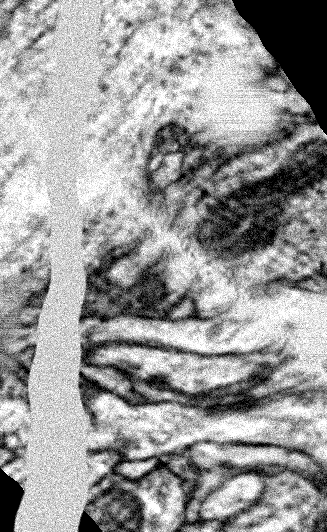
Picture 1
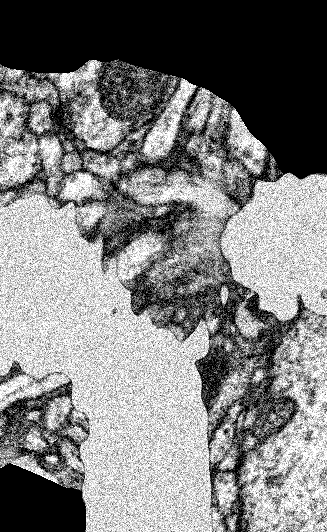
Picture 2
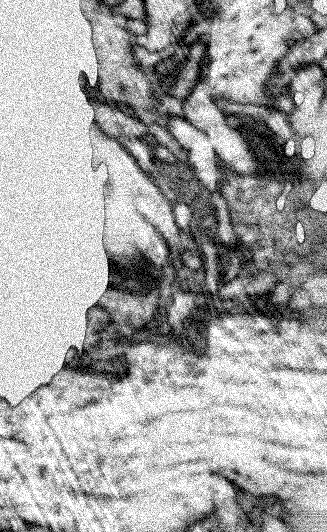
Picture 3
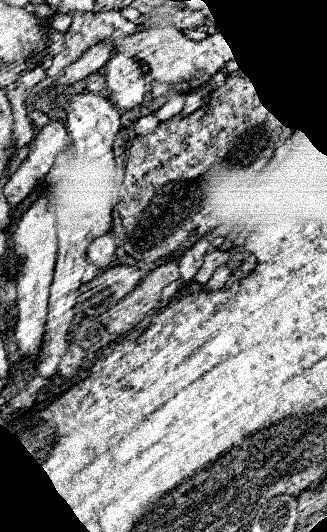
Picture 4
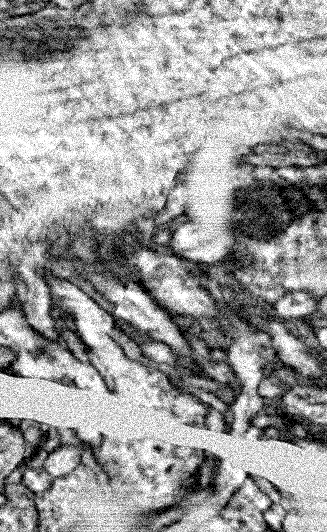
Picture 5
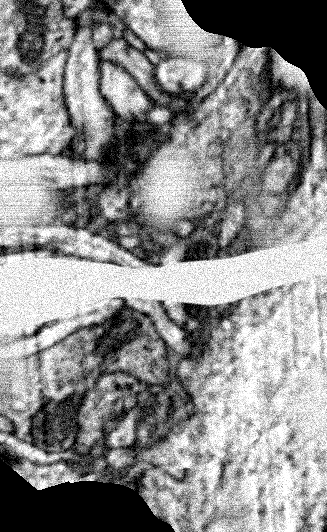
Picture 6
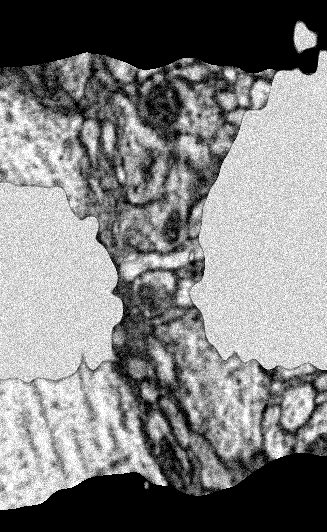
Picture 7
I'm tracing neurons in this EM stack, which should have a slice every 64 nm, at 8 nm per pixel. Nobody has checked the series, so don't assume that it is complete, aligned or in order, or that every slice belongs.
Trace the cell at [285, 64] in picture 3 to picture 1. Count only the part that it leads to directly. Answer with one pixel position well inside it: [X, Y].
[225, 502]

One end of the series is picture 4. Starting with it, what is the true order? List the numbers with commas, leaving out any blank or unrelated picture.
4, 1, 5, 2, 3, 6, 7

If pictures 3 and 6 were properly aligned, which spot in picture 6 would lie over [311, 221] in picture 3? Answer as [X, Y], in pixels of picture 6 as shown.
[209, 152]

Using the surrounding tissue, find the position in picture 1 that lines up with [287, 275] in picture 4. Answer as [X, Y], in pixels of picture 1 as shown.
[160, 98]

